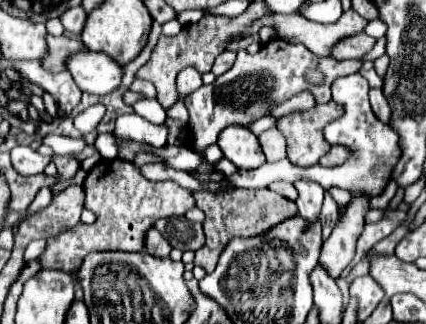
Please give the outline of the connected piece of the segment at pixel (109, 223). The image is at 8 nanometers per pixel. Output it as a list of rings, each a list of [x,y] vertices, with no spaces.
[[[100,160],[98,166],[90,170],[84,180],[86,208],[96,212],[94,224],[76,224],[74,228],[48,238],[48,246],[40,260],[40,270],[64,270],[74,280],[74,296],[82,296],[82,286],[76,278],[76,268],[90,252],[122,250],[122,252],[142,252],[144,234],[154,226],[158,218],[184,216],[190,210],[190,192],[176,182],[150,182],[146,180],[132,162],[126,160]]]

